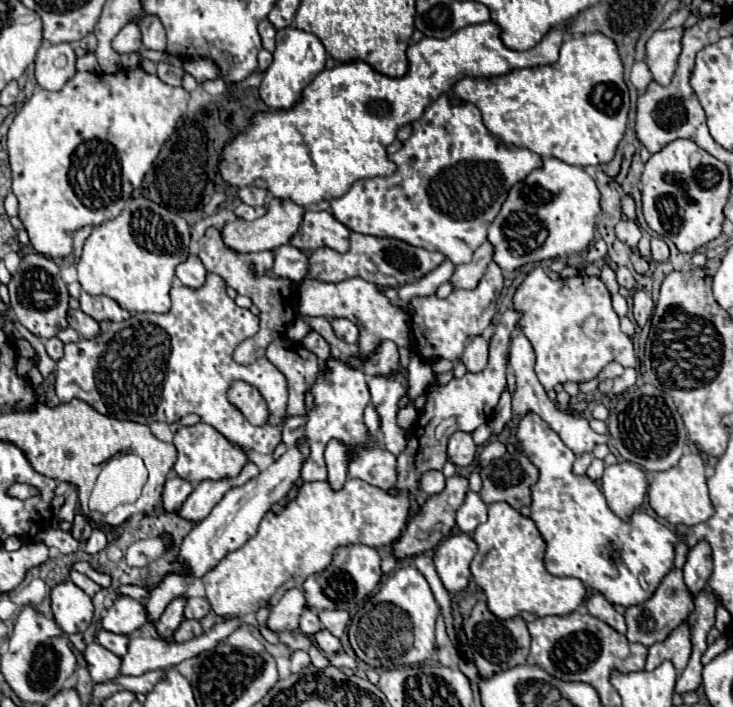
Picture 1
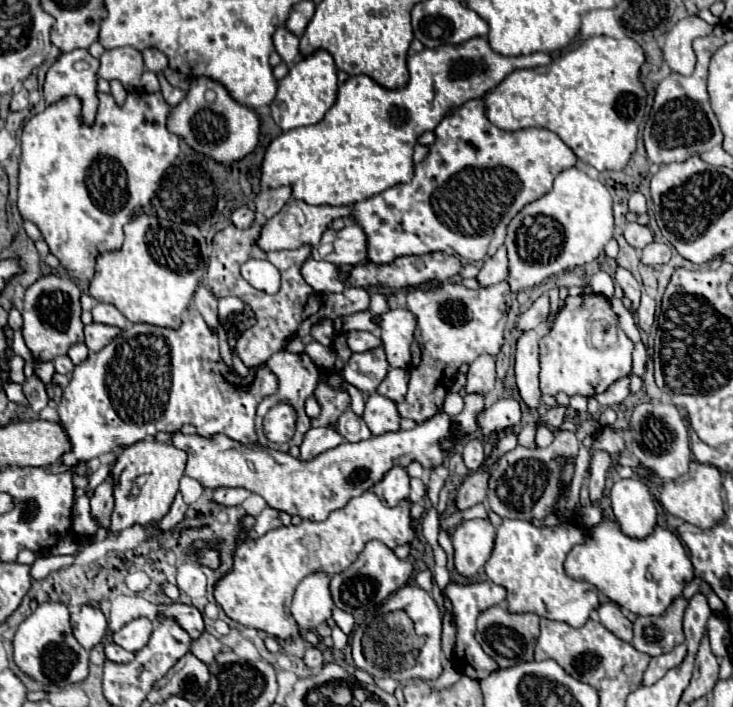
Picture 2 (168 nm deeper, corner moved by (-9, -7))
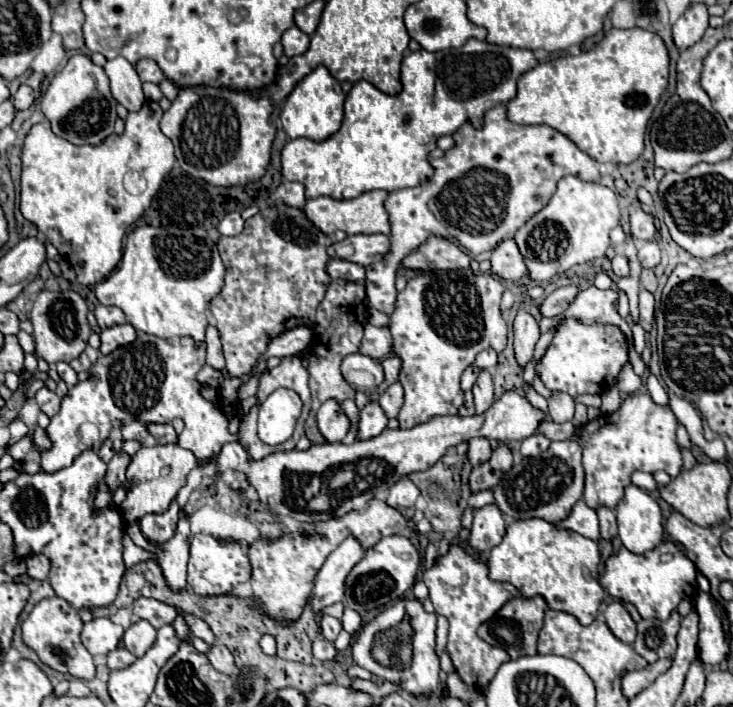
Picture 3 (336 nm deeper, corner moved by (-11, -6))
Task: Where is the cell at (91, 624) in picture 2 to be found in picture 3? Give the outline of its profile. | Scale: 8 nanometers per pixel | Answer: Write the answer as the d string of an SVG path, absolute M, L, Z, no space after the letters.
M92 619L84 623L82 643L92 655L108 655L122 641L124 627L112 623L110 619Z

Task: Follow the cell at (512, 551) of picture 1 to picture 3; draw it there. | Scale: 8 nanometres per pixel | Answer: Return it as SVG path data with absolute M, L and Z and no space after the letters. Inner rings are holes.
M544 519L514 521L500 545L496 545L488 559L490 579L512 583L524 597L542 595L550 609L572 613L582 625L590 625L604 599L604 589L598 583L600 551L596 541L586 539L574 531L560 529ZM582 567L588 567L592 581L584 579Z

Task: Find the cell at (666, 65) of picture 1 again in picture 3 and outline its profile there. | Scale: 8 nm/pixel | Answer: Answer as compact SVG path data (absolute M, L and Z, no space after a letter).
M694 3L674 23L672 37L674 37L674 43L678 45L678 49L686 49L686 47L694 45L696 41L700 41L706 29L708 29L706 5L704 3Z

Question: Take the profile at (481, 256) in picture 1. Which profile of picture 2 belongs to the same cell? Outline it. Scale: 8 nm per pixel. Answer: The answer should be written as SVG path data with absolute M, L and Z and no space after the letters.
M500 246L494 256L484 260L476 280L480 286L494 286L508 276L508 258L506 258L506 246Z

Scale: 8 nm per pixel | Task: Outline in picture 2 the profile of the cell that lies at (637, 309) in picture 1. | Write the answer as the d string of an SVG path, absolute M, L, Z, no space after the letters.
M642 294L642 302L638 306L638 326L640 330L648 332L654 324L654 310L656 310L656 302L654 298L650 298L648 294Z

